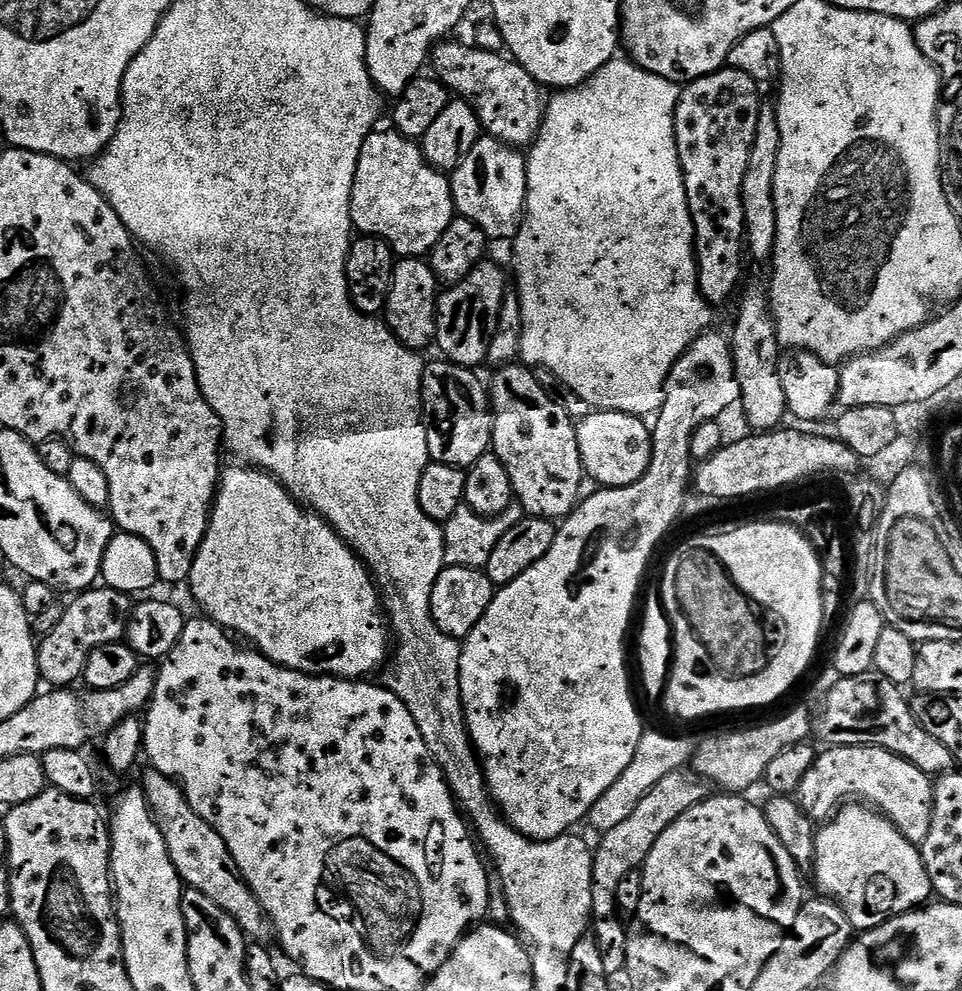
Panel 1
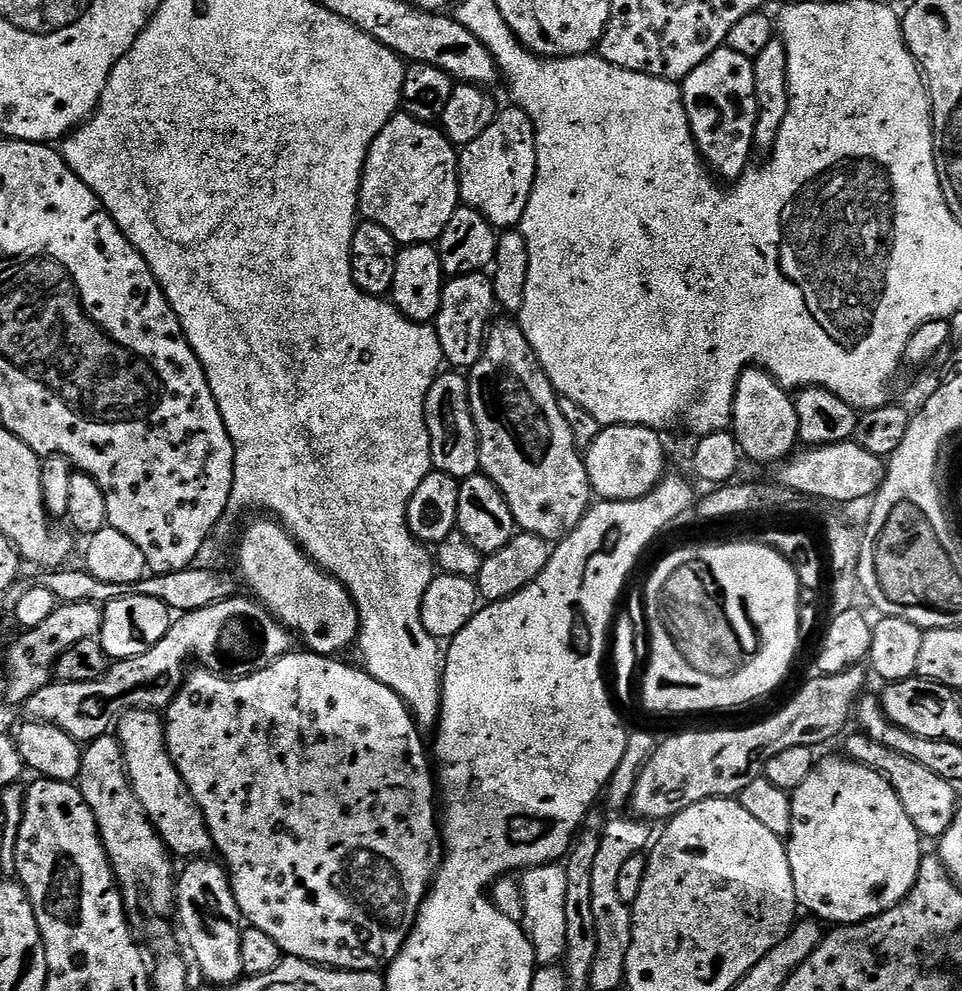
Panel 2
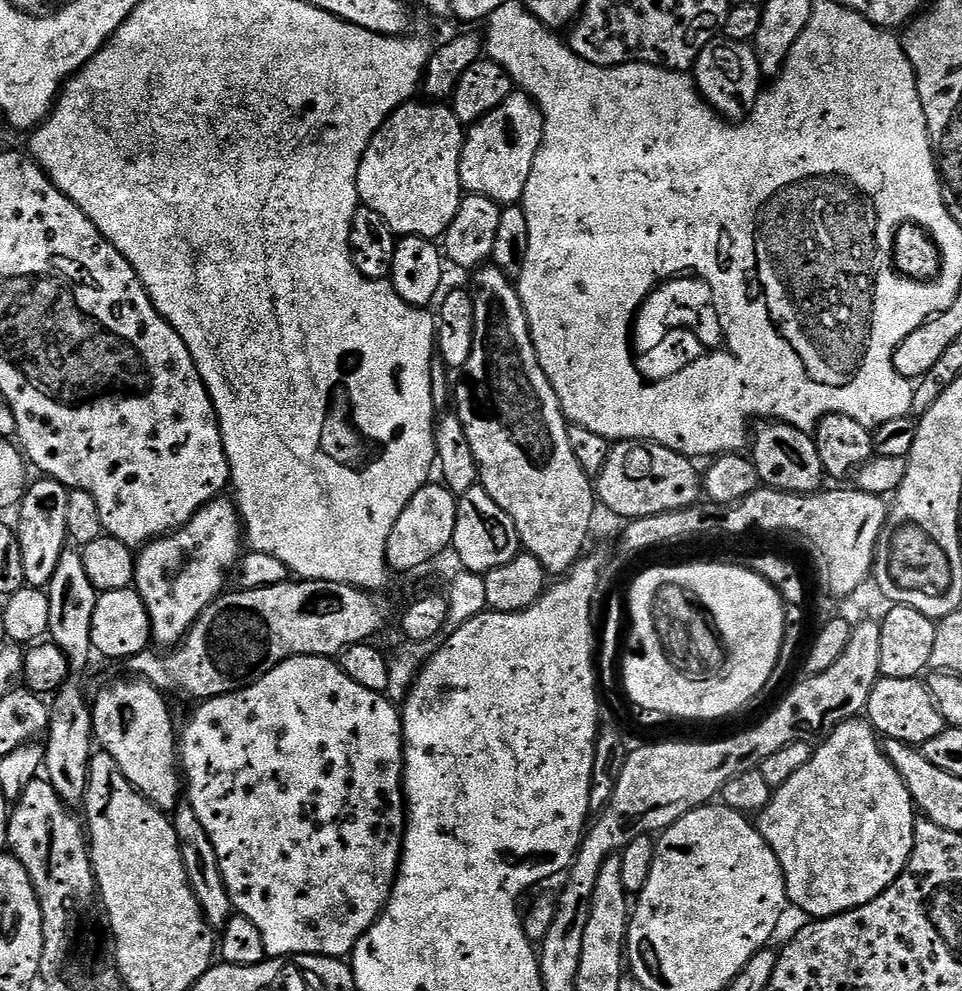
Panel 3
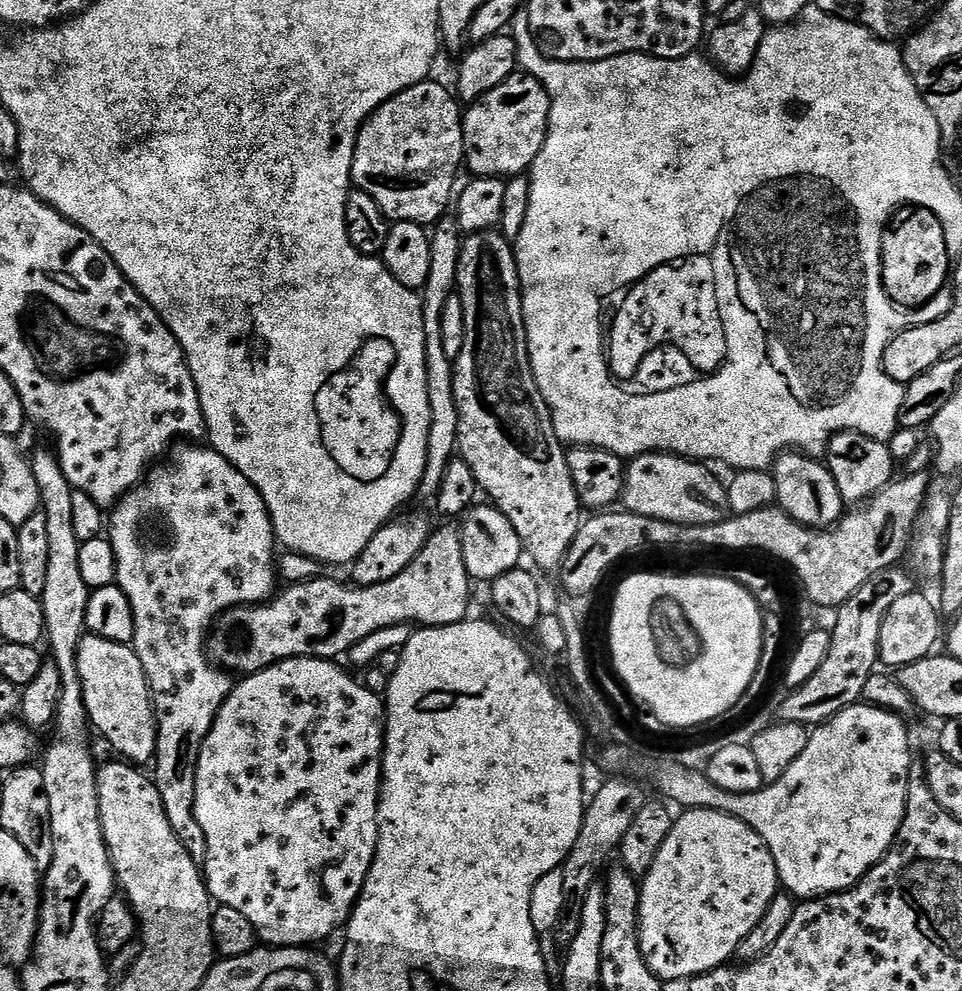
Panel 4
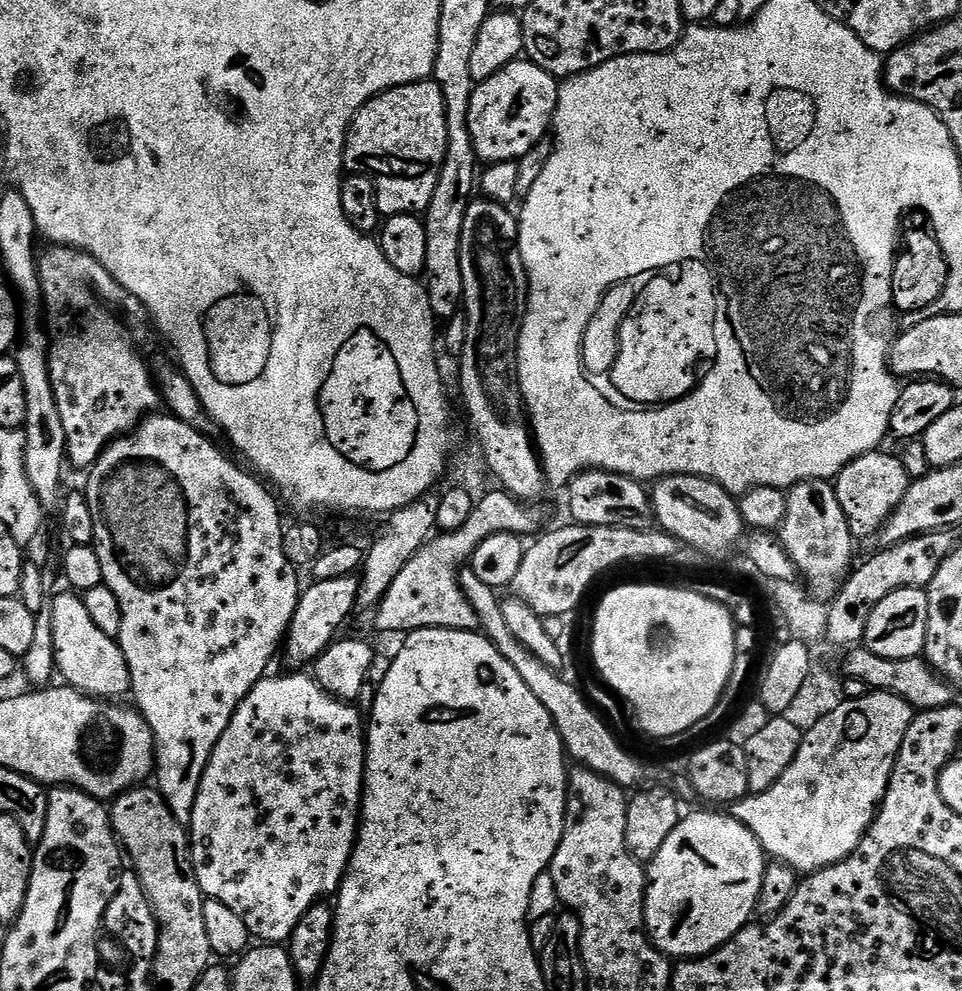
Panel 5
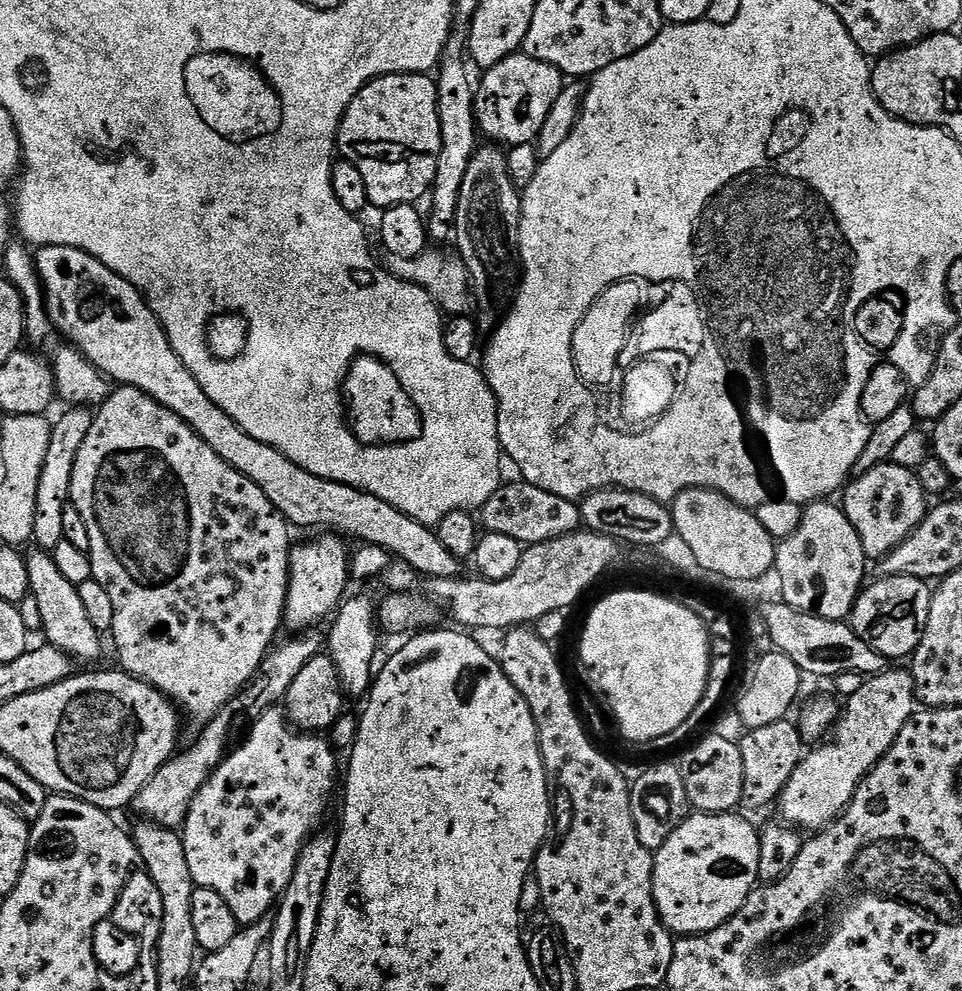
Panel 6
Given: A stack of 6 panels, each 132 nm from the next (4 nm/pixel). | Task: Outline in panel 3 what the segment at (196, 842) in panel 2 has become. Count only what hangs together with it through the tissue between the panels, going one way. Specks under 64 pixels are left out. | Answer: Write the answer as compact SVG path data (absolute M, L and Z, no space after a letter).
M127 678L128 680L112 680L100 693L92 705L92 731L94 740L103 751L118 762L118 770L126 774L126 778L142 795L165 814L176 811L182 800L182 772L178 767L178 728L172 725L172 712L168 709L165 693L156 689L143 678Z

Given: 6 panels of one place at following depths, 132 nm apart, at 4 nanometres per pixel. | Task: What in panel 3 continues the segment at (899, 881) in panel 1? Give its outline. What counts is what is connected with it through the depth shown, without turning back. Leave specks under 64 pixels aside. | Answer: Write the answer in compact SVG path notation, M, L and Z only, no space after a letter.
M853 718L840 724L828 733L819 747L794 778L773 791L772 801L758 814L762 838L766 838L784 871L787 903L801 908L808 918L849 912L870 903L882 890L890 887L904 872L912 856L918 819L918 809L912 802L910 790L906 790L906 782L902 782L902 774L898 774L888 761L877 733L867 719Z

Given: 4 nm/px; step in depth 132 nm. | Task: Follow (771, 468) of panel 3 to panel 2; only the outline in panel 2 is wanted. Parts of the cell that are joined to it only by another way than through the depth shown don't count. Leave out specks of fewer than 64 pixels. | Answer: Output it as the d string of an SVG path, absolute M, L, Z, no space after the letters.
M755 366L746 368L738 378L730 428L741 453L756 464L779 465L789 459L800 444L795 399L789 389L782 388L777 380L773 380L770 373Z

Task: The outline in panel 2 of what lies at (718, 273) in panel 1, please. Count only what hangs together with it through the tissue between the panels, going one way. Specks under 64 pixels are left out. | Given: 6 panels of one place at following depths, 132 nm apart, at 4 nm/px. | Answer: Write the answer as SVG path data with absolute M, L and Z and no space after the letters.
M727 46L714 50L683 80L682 91L688 125L705 164L721 181L739 180L750 167L748 155L754 152L756 95L752 61Z

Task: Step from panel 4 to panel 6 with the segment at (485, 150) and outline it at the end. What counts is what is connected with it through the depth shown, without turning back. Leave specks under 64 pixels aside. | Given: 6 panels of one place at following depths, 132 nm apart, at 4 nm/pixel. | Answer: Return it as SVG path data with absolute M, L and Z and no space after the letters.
M523 54L507 56L498 66L487 69L483 73L484 81L479 81L476 92L476 123L479 131L489 136L489 141L499 142L504 146L513 144L530 144L535 141L542 130L542 122L546 122L546 114L550 114L550 106L554 106L558 94L562 94L566 83L564 73L546 62L538 62Z

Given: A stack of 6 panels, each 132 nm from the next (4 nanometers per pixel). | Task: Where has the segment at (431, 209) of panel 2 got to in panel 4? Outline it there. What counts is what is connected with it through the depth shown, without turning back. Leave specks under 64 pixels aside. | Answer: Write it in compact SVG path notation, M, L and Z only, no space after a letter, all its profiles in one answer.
M429 78L421 82L421 84L410 86L406 90L402 90L402 94L398 94L394 98L390 98L382 106L378 106L378 110L375 112L375 114L373 114L371 118L369 118L369 120L367 120L367 122L364 123L364 125L362 125L362 127L360 128L360 133L358 134L358 142L356 143L356 149L354 150L354 162L352 163L352 183L357 189L359 189L359 191L370 194L370 198L374 198L374 202L378 202L380 209L384 211L385 216L387 216L389 221L392 222L414 222L415 224L422 224L425 226L435 225L437 222L445 219L447 212L444 211L446 211L447 208L449 211L450 205L454 200L454 193L458 188L458 183L456 184L456 175L459 174L460 168L462 172L462 165L464 164L464 118L462 115L462 104L461 101L454 95L453 89L451 87L443 88L442 85L435 84L434 81L435 79Z

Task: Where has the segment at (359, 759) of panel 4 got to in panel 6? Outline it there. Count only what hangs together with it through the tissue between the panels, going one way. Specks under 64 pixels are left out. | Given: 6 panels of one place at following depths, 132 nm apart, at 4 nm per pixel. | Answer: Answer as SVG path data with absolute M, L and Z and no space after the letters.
M283 707L268 708L261 716L252 720L252 729L248 732L248 737L241 742L240 748L233 747L225 755L224 759L212 772L212 776L198 790L189 807L188 816L185 817L182 825L182 839L186 850L186 866L190 866L190 878L193 885L197 888L214 890L214 894L220 895L225 901L226 906L234 913L234 918L241 926L257 924L258 921L265 919L277 907L278 901L283 896L284 891L290 886L294 878L296 863L300 857L300 850L304 847L310 834L317 831L316 823L324 816L324 811L328 808L328 799L332 796L332 791L337 791L338 776L336 780L336 752L323 739L320 734L302 732L292 727L288 722L287 715Z

